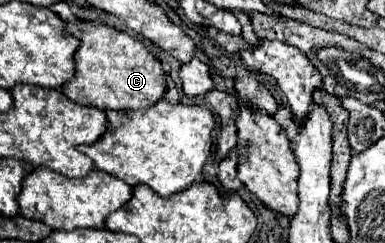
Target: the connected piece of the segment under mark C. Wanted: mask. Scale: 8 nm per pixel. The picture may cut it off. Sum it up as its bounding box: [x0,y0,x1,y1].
[62,22,168,110]

